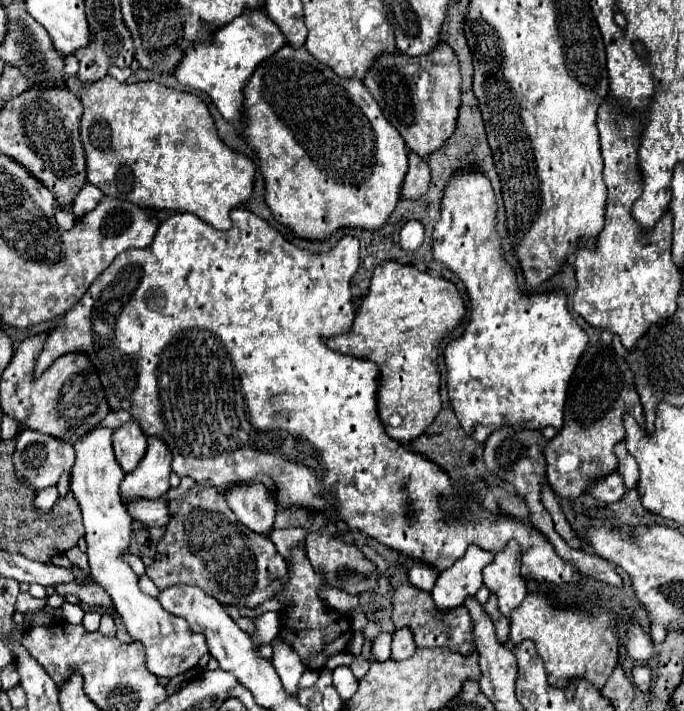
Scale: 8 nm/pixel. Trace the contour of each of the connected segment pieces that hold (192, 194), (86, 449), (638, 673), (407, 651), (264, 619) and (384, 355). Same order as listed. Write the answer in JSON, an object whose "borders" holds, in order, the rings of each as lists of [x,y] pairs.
{"borders":[[[[104,77],[96,83],[90,83],[82,89],[82,105],[84,105],[84,115],[82,115],[82,125],[80,125],[80,141],[84,145],[84,153],[86,153],[86,173],[88,173],[88,181],[92,185],[96,185],[102,193],[106,195],[112,195],[116,199],[122,199],[122,201],[130,201],[142,209],[174,209],[174,211],[186,211],[186,213],[194,213],[198,215],[202,221],[206,221],[208,225],[212,225],[214,229],[230,229],[232,227],[232,221],[230,221],[230,211],[248,201],[254,193],[254,173],[256,173],[256,167],[254,167],[254,161],[250,157],[246,157],[244,153],[238,153],[234,149],[230,149],[216,133],[216,127],[214,127],[214,119],[206,107],[206,103],[194,95],[194,93],[186,93],[186,91],[176,91],[176,89],[170,89],[170,87],[164,87],[160,83],[154,83],[154,81],[142,81],[142,83],[118,83],[116,79],[112,77]]],[[[96,427],[92,433],[84,435],[76,445],[76,463],[72,467],[72,493],[78,499],[84,515],[88,559],[94,581],[106,589],[110,595],[116,613],[122,617],[122,623],[132,639],[138,639],[146,647],[146,667],[156,677],[172,679],[194,669],[202,655],[208,653],[208,645],[200,633],[192,631],[188,623],[180,617],[172,617],[162,609],[158,599],[142,593],[138,587],[138,575],[124,561],[124,555],[130,547],[132,517],[128,515],[124,501],[120,497],[120,483],[124,473],[114,459],[112,451],[112,431]]],[[[636,665],[632,671],[632,679],[640,691],[646,693],[650,689],[650,667],[648,665]]],[[[400,629],[394,633],[394,639],[392,639],[392,655],[390,659],[394,661],[404,661],[408,659],[412,653],[416,651],[416,645],[412,641],[412,631],[410,629]]],[[[262,613],[260,617],[254,617],[254,621],[256,621],[256,627],[258,627],[258,637],[252,639],[254,645],[258,647],[260,641],[272,643],[272,639],[280,631],[280,613]]],[[[384,261],[382,265],[374,269],[368,295],[362,297],[352,331],[344,335],[336,335],[330,341],[326,341],[328,347],[340,353],[350,353],[352,357],[370,359],[376,365],[380,365],[382,381],[380,381],[380,391],[378,391],[378,409],[380,409],[380,419],[384,423],[384,429],[392,439],[400,443],[410,443],[440,413],[440,407],[442,407],[440,405],[440,369],[436,365],[438,349],[444,335],[448,331],[454,331],[462,323],[464,315],[466,315],[466,305],[454,283],[450,283],[444,277],[434,277],[426,271],[418,271],[412,265],[402,265],[398,261]]]]}

